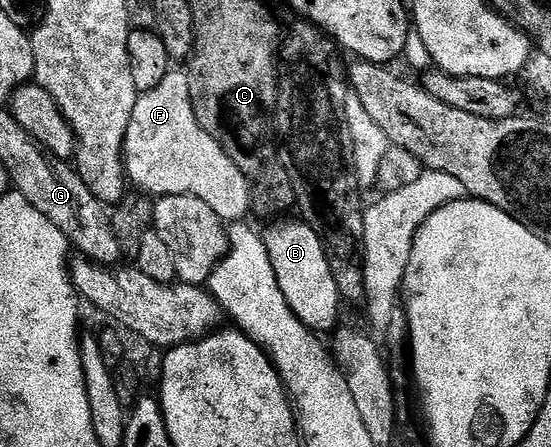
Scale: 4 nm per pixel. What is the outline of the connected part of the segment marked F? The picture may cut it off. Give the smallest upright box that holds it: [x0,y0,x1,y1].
[122,70,251,225]

